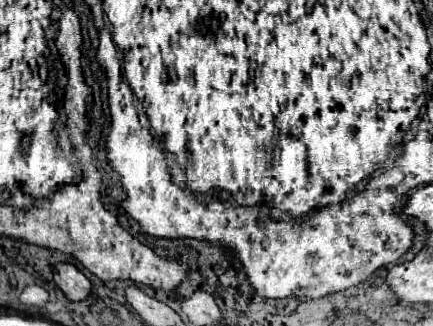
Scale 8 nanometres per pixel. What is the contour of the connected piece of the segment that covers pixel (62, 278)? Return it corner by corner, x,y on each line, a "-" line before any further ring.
58,263
54,269
54,283
70,301
82,301
90,295
90,281
72,263

